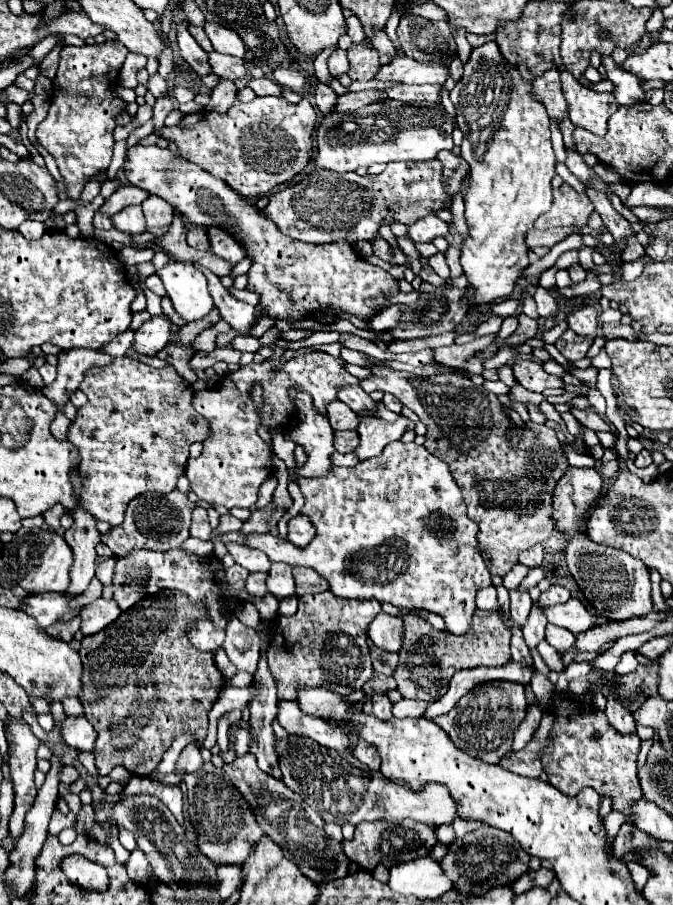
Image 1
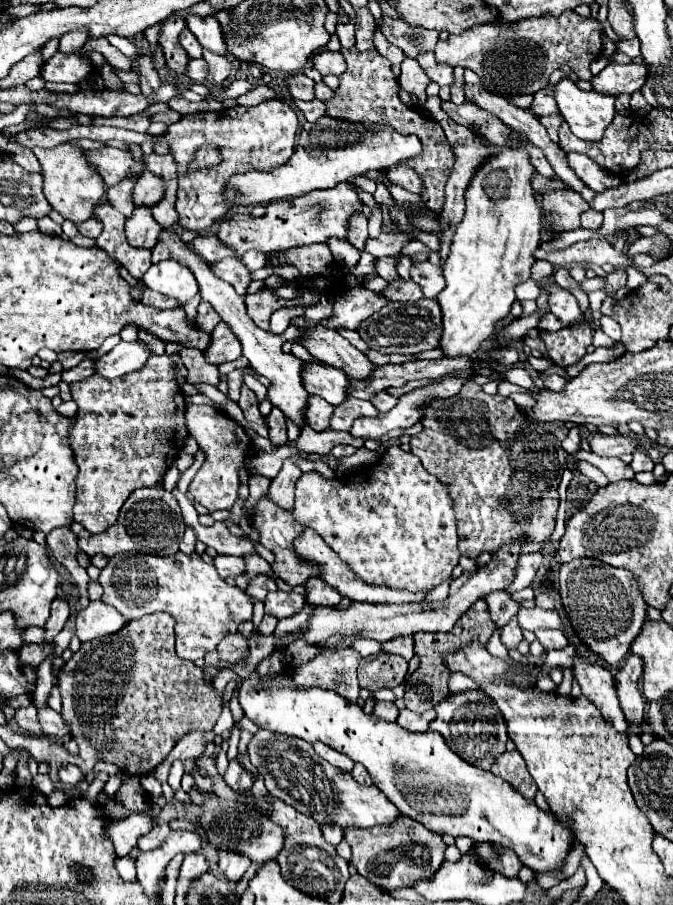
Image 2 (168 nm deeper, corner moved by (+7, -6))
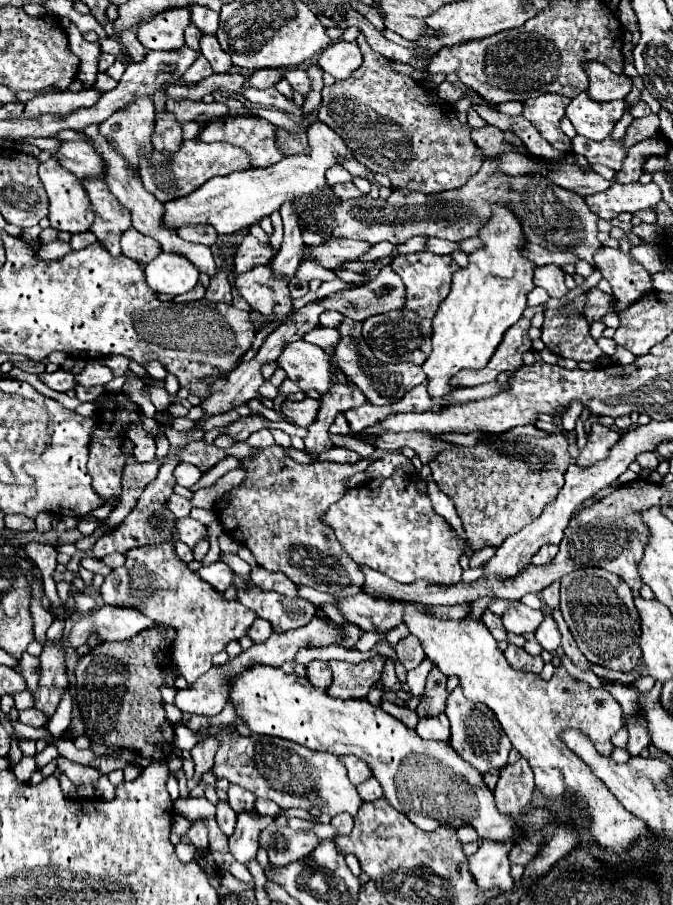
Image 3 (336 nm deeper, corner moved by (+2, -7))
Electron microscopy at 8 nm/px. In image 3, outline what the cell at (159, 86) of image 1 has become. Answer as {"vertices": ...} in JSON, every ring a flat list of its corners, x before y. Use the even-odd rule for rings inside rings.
{"vertices":[[114,37,100,39,100,47,102,47,104,53,112,53,116,59,120,59,120,61,124,59,124,49,122,49,122,45,120,45,118,39,114,39]]}

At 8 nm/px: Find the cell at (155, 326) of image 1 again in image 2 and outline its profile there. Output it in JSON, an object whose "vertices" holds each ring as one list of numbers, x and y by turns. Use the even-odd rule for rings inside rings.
{"vertices":[[119,342,109,354,95,362,95,372,103,378,117,378,143,368,149,358,147,346,137,342]]}

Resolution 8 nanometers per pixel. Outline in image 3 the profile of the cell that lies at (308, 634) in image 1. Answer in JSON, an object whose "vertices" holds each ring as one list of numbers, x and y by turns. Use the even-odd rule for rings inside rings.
{"vertices":[[384,657,368,659,368,665,330,665,332,683,326,687,330,697,366,699,374,681,380,679]]}

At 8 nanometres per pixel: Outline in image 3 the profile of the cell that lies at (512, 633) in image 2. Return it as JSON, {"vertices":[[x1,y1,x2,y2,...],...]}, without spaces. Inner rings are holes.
{"vertices":[[508,645,508,649,504,651,504,657,508,659,508,663,510,663,514,669,524,669,524,671,540,673,542,667,544,667,544,661,542,661,542,659,528,655,522,647,516,647,516,645]]}

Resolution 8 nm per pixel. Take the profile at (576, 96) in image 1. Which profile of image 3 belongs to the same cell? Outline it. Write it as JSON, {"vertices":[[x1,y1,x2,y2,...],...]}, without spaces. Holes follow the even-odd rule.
{"vertices":[[582,91,566,107,566,117,572,121,578,135,592,141,604,141,612,133,624,109,626,101,600,103,594,101,586,91]]}

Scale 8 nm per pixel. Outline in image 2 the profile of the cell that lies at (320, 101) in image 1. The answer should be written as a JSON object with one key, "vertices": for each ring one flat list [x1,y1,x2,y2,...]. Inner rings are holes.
{"vertices":[[297,72,293,76,289,76,287,80,287,88,289,88,289,94,297,100,313,100,315,94,313,94,313,80,307,78,303,72]]}

